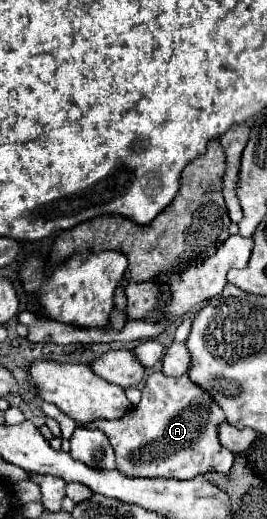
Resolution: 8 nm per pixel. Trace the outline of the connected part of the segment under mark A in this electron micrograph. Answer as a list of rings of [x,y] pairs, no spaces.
[[[153,372],[145,382],[141,402],[131,408],[123,420],[95,420],[82,426],[107,434],[115,457],[121,458],[119,468],[123,468],[123,474],[189,480],[205,472],[227,474],[231,470],[233,452],[219,442],[219,426],[223,420],[225,414],[221,406],[217,406],[213,398],[187,376],[169,378],[163,372]]]

